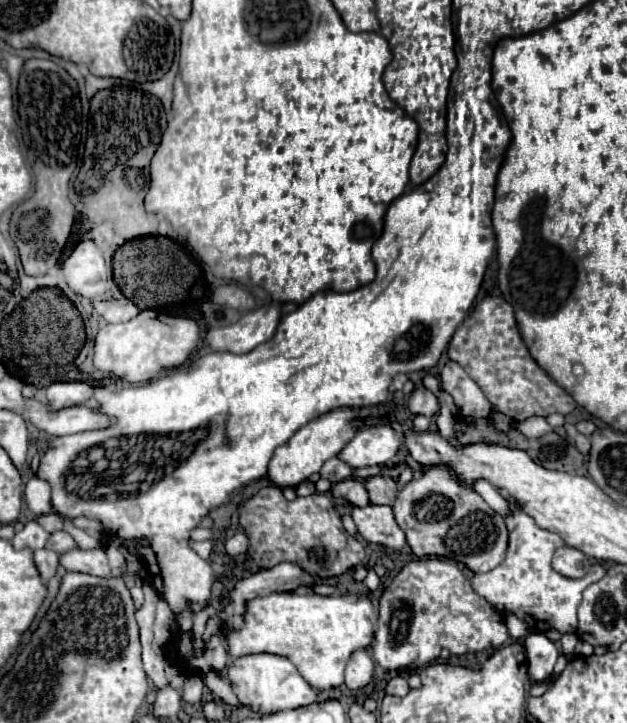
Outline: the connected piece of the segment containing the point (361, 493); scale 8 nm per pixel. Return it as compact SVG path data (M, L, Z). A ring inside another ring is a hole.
M349 477L349 479L333 485L331 493L335 497L347 499L351 505L357 505L357 507L365 507L369 503L369 493L365 489L365 481L361 481L361 479L351 479Z

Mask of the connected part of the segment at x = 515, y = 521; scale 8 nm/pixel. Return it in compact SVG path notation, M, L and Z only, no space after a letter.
M511 503L511 509L513 513L505 519L509 529L507 557L493 571L475 575L471 579L475 593L485 597L497 611L515 613L535 633L545 633L547 629L557 629L561 633L575 633L581 593L585 591L587 585L599 581L605 575L605 567L595 563L591 565L589 573L581 579L569 579L559 575L551 567L551 557L553 551L563 545L563 539L557 533L537 527L535 521L527 513L523 513L517 505Z

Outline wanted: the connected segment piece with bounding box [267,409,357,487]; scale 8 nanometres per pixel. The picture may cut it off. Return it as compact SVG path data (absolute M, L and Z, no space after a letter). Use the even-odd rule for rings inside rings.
M335 409L309 421L285 445L275 449L273 461L269 461L267 479L277 487L297 487L299 483L303 483L309 475L317 473L329 457L335 457L353 439L355 429L351 427L351 421L355 417L357 413L353 409Z

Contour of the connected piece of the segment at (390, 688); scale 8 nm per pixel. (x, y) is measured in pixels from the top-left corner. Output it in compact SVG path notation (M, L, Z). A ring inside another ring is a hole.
M395 675L395 677L391 677L391 679L387 681L385 691L387 691L387 695L405 695L405 693L409 693L409 685L407 685L405 677Z

